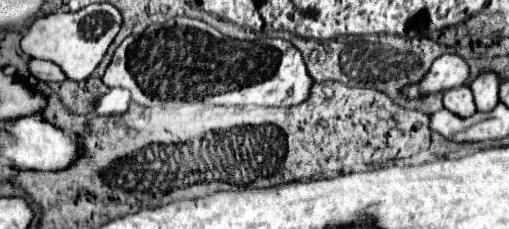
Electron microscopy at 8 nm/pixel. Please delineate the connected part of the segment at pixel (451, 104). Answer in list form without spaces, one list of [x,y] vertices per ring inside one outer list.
[[[461,86],[461,88],[443,92],[443,104],[449,112],[453,112],[459,118],[469,118],[471,114],[475,114],[473,94],[471,94],[469,86]]]

